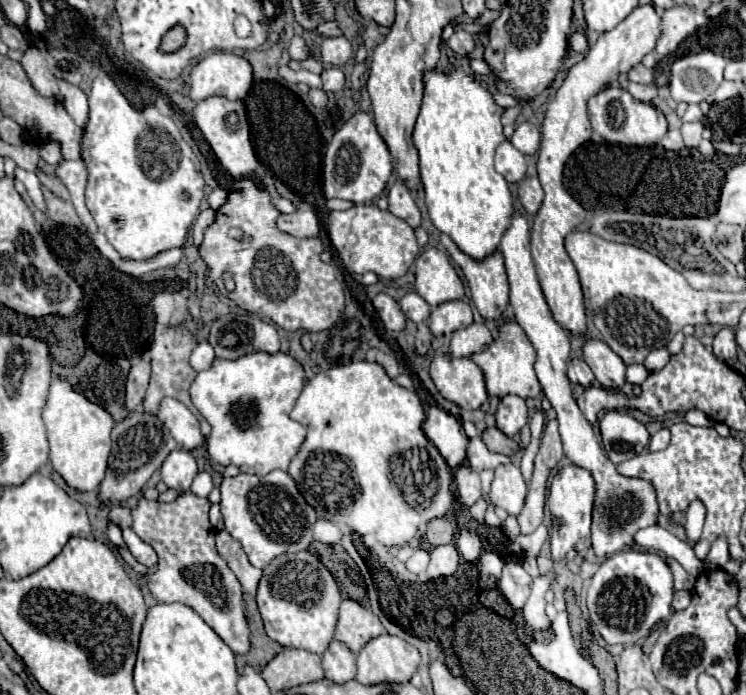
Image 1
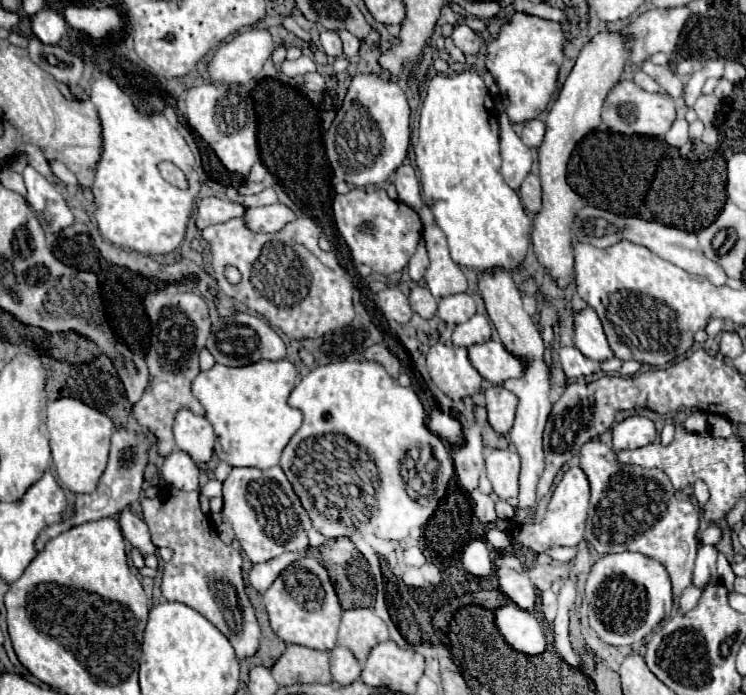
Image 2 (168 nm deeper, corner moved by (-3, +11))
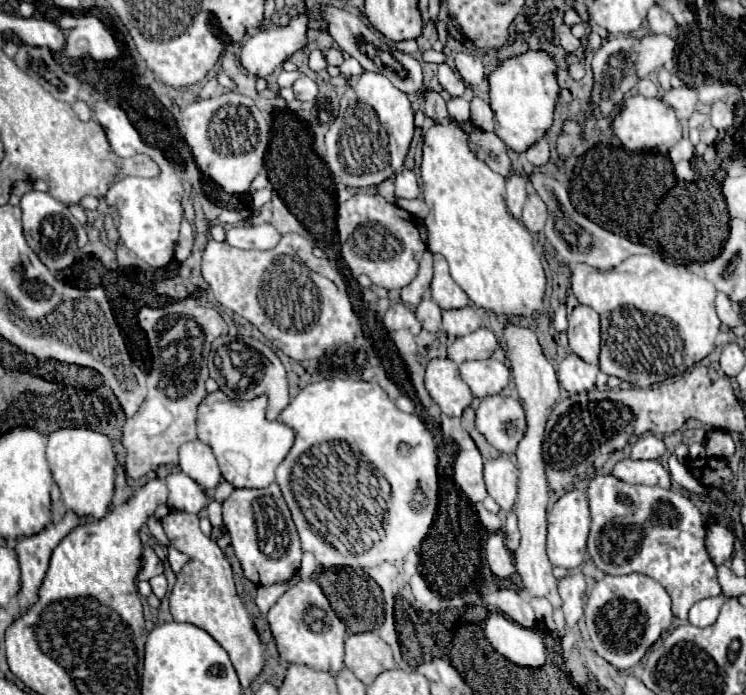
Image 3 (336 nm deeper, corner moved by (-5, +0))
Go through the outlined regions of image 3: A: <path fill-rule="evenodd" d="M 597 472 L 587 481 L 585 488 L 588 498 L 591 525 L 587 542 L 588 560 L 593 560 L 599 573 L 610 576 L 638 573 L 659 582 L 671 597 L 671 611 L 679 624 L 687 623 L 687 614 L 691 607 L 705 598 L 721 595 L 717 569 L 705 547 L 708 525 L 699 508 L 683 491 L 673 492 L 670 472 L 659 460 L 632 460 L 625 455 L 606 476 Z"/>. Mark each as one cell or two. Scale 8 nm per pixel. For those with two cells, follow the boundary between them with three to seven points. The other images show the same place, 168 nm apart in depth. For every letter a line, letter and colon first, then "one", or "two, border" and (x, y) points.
A: two, border (608, 472), (628, 483), (655, 484), (661, 487), (672, 488)

